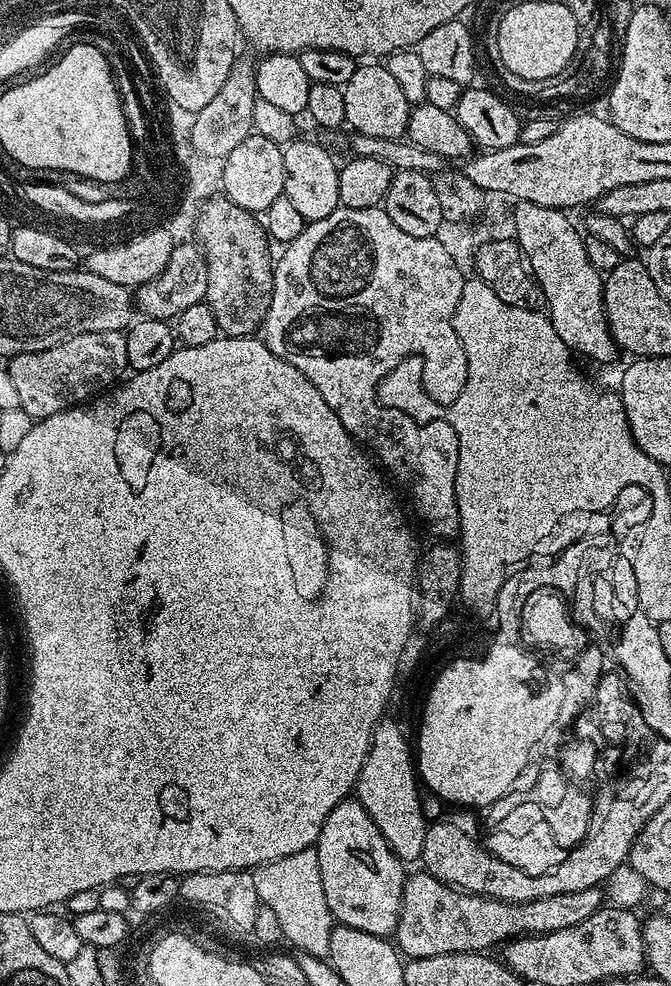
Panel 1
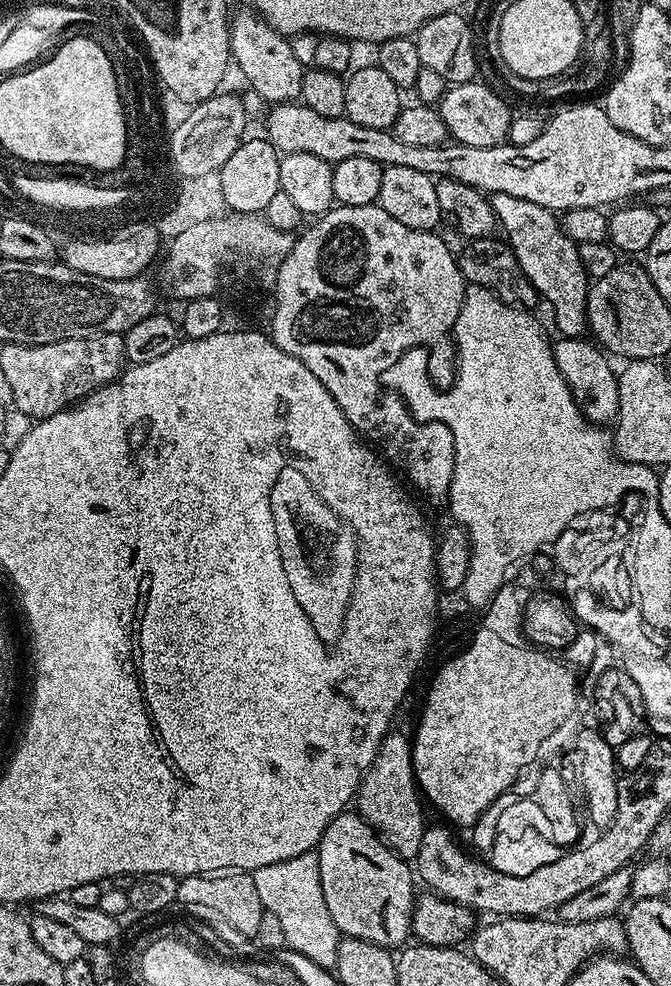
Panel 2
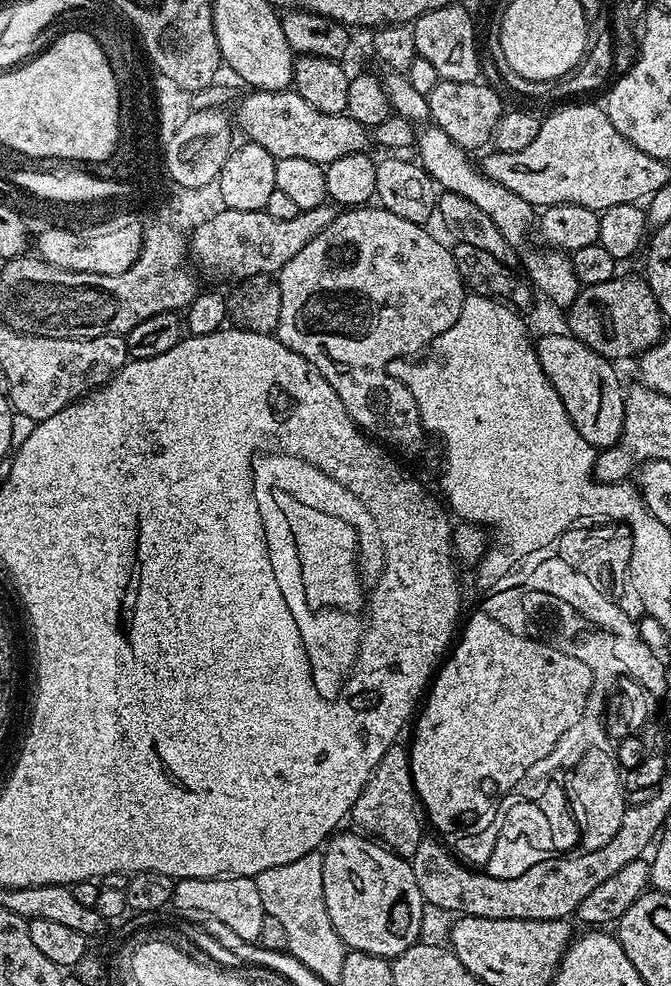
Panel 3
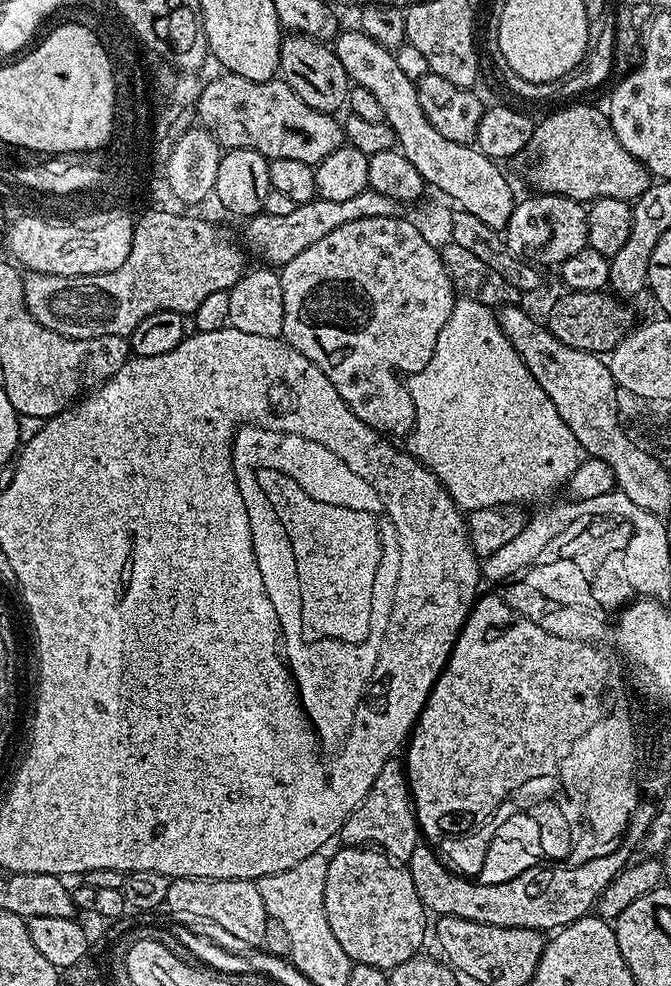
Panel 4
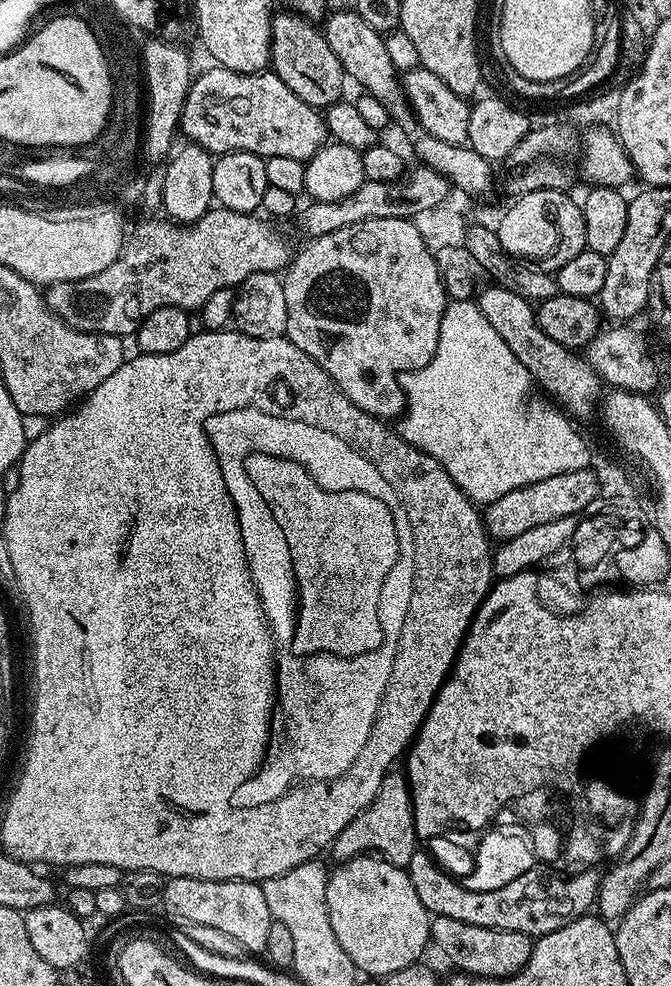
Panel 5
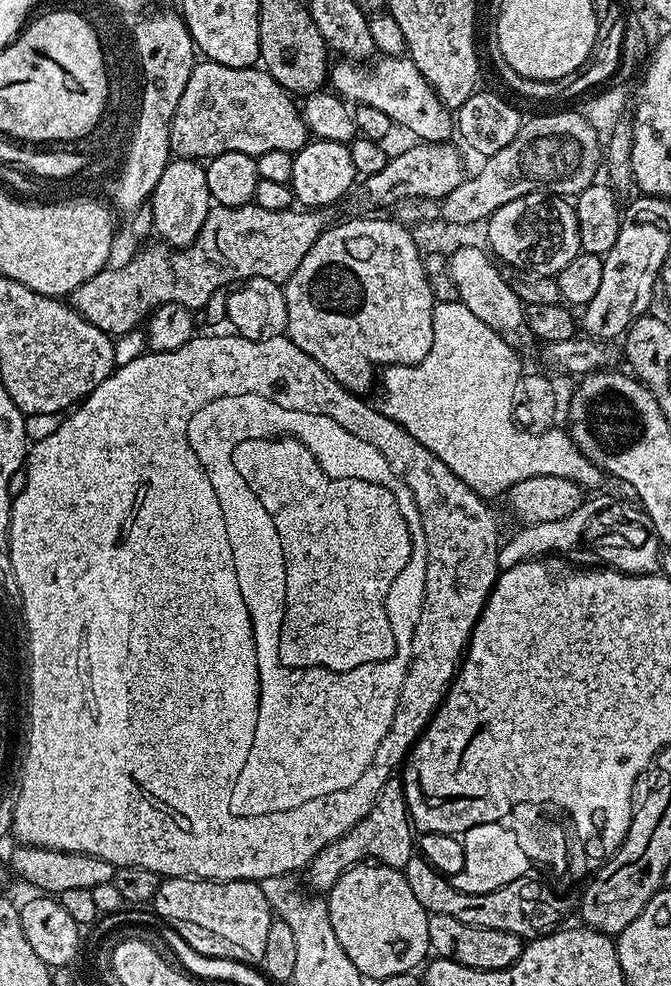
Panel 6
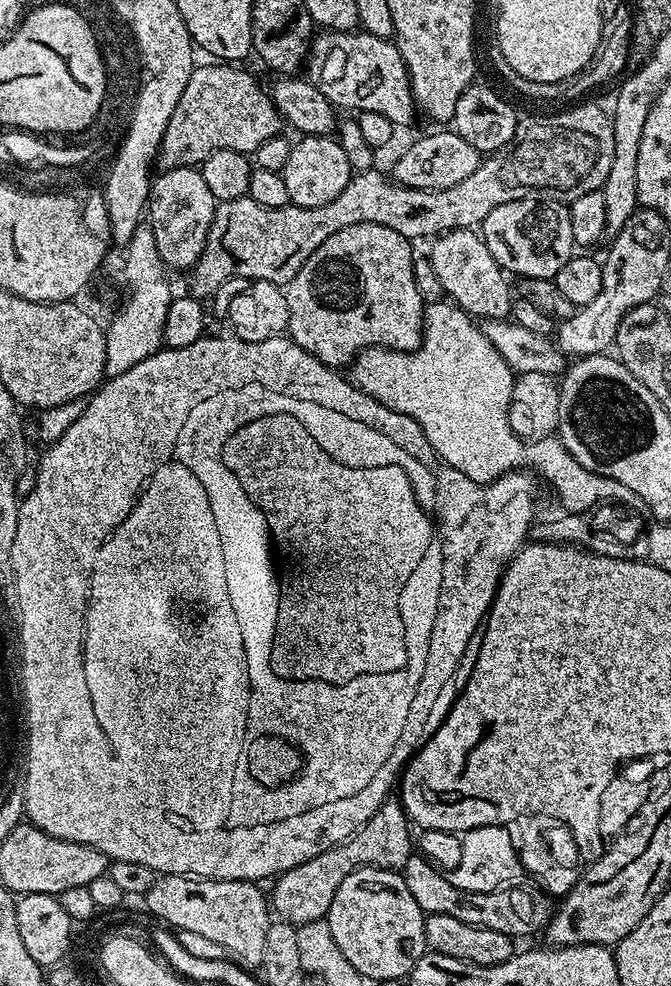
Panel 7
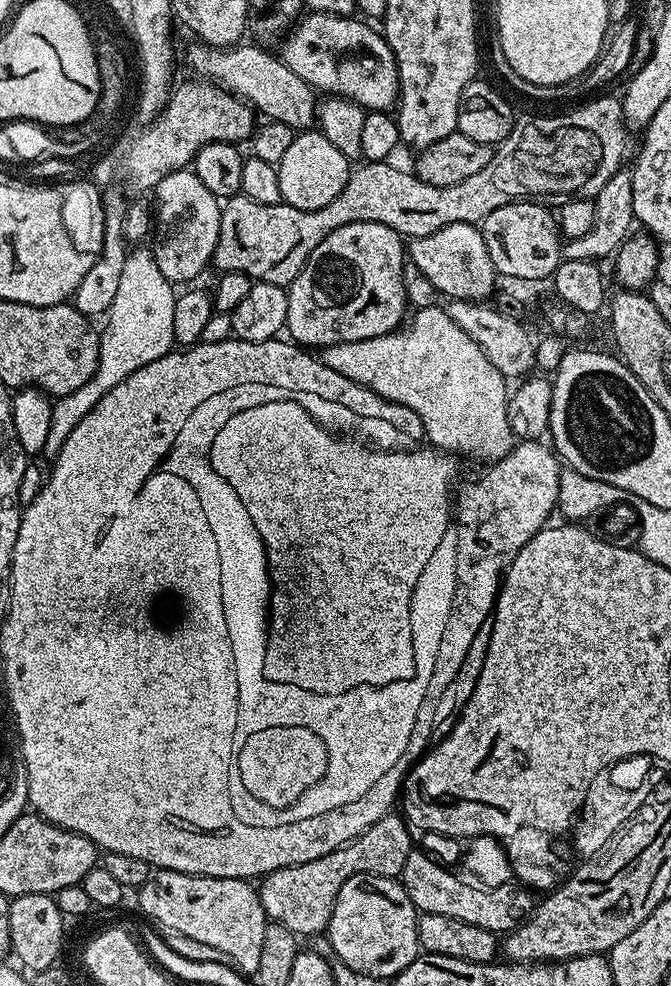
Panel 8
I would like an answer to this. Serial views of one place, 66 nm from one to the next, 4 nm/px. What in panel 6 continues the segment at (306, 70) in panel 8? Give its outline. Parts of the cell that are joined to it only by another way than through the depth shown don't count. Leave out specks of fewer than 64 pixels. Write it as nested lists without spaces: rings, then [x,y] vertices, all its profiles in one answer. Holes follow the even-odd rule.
[[[381,55],[376,59],[371,63],[360,63],[351,58],[337,59],[340,61],[337,64],[335,61],[330,68],[331,91],[353,105],[365,104],[374,106],[374,110],[382,110],[382,114],[386,114],[386,118],[390,118],[397,129],[405,128],[410,135],[416,136],[412,138],[417,141],[425,144],[451,141],[454,136],[453,113],[441,102],[426,78],[422,78],[422,70],[418,70],[418,66],[414,66],[407,55]]]

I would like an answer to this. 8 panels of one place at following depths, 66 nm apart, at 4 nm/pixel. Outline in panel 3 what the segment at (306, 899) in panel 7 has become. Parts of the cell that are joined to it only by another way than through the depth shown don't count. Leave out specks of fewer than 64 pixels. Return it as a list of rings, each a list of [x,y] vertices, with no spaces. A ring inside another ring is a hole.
[[[397,742],[390,750],[386,750],[386,754],[382,754],[382,762],[378,762],[362,794],[358,794],[358,802],[354,802],[350,820],[357,824],[353,825],[361,833],[375,838],[397,856],[411,858],[414,850],[418,850],[418,842],[422,842],[426,835],[426,820],[412,781],[412,758],[409,749],[402,745]]]

